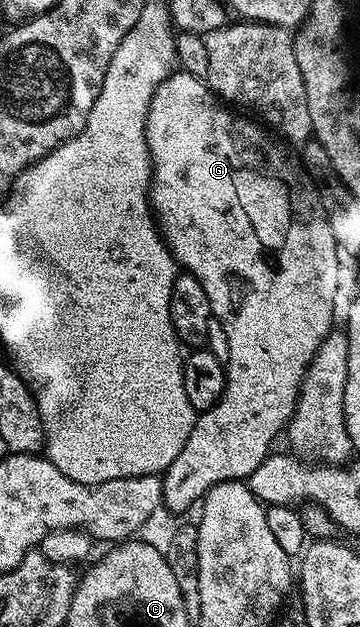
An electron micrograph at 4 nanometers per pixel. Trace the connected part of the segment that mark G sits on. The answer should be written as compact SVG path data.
M174 72L155 88L155 96L151 96L149 111L145 117L145 139L149 155L153 161L153 181L149 184L149 204L155 215L157 229L161 232L169 251L182 271L191 273L199 284L203 284L203 292L207 292L209 309L212 317L218 318L223 324L223 332L227 332L227 352L229 361L224 363L223 373L225 385L221 391L221 398L210 410L200 411L191 428L191 436L187 436L187 444L171 464L161 478L163 494L161 501L164 509L173 514L181 514L189 510L204 499L207 491L220 482L236 482L248 480L251 472L263 464L263 460L271 453L273 441L277 433L284 431L289 425L289 417L297 403L297 392L301 388L301 381L305 370L309 367L309 361L313 359L313 353L319 348L319 344L325 339L329 330L334 327L333 305L337 302L337 281L341 278L341 262L339 251L335 244L335 236L331 236L331 227L327 224L327 216L323 212L321 198L317 194L313 183L309 181L300 161L293 158L284 150L276 137L270 136L256 121L248 122L240 118L228 105L222 104L217 95L209 89L206 79L196 78L184 72Z

